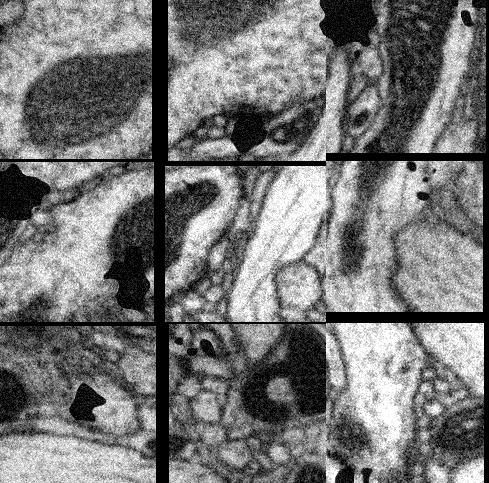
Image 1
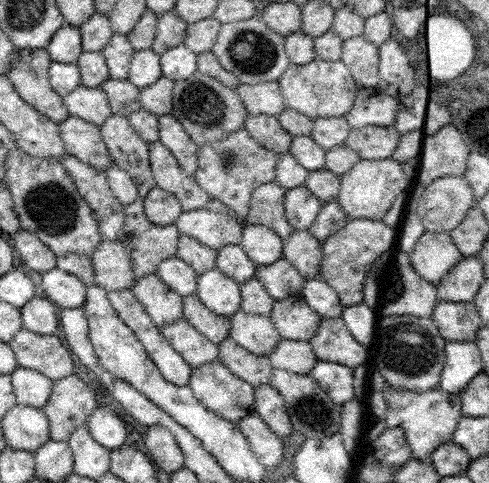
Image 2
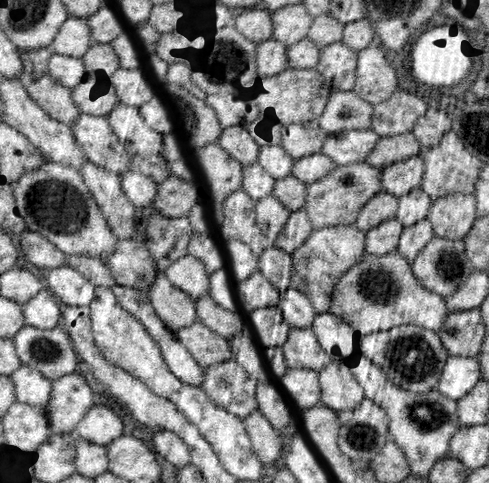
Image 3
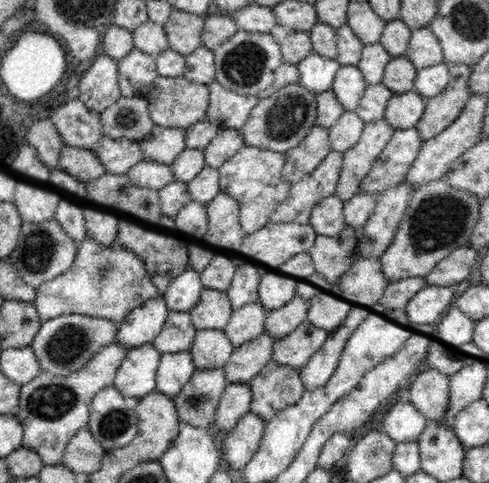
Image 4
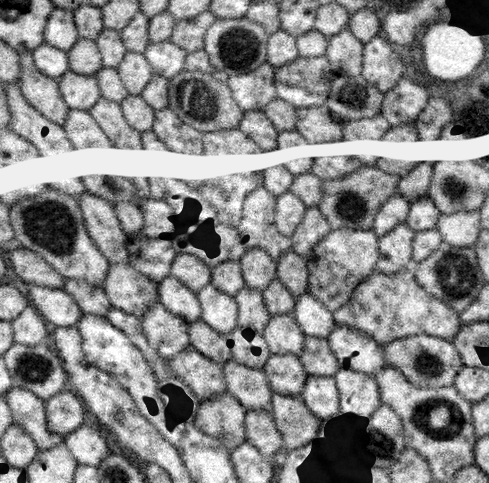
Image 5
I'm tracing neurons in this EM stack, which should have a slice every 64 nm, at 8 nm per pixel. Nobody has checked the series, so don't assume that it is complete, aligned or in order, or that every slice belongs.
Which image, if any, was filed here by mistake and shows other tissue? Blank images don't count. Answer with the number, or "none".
1

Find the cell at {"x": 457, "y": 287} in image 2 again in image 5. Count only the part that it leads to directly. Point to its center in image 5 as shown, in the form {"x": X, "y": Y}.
{"x": 488, "y": 300}

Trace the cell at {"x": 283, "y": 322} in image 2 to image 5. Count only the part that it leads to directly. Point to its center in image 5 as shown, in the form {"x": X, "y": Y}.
{"x": 284, "y": 335}

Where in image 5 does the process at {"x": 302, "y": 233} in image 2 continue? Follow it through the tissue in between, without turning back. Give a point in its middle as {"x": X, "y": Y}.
{"x": 293, "y": 268}

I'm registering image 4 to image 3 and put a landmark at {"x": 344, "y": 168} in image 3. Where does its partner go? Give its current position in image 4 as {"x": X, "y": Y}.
{"x": 123, "y": 176}

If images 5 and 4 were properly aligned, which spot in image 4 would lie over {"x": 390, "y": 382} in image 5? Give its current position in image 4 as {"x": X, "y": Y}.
{"x": 103, "y": 363}

